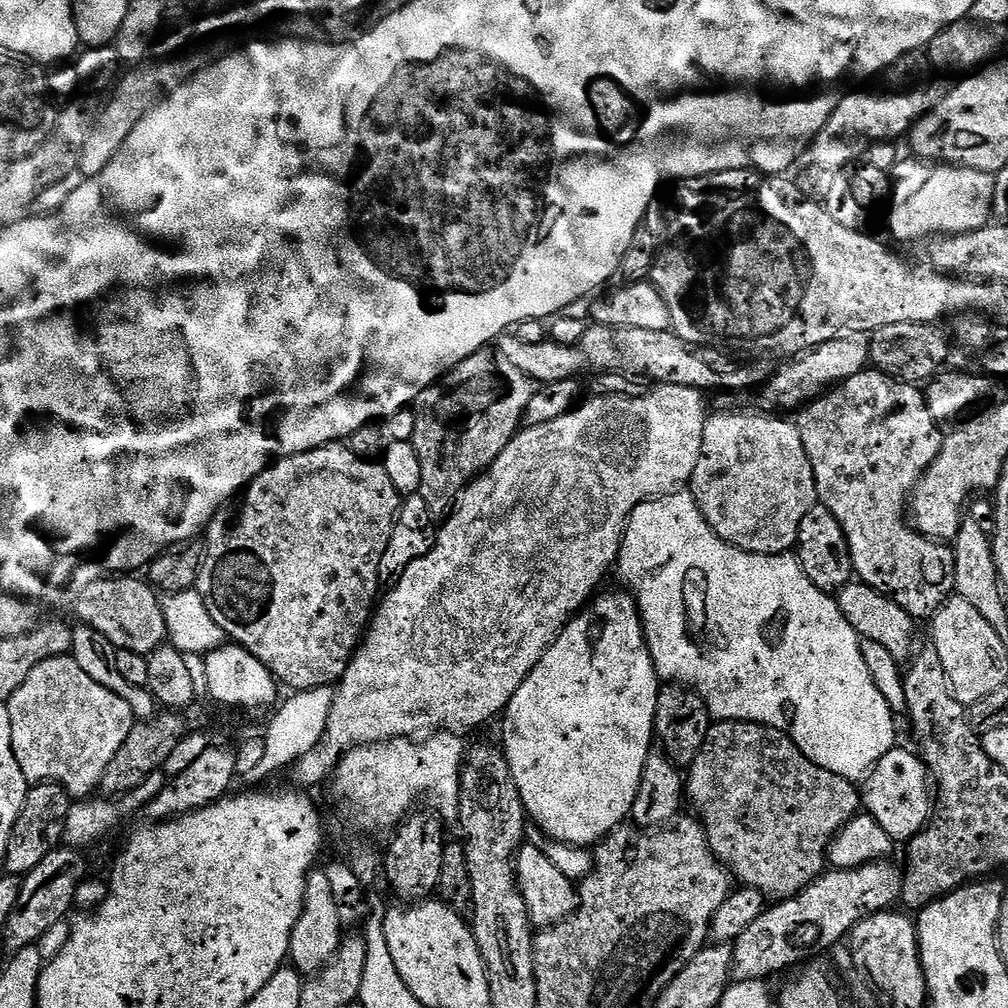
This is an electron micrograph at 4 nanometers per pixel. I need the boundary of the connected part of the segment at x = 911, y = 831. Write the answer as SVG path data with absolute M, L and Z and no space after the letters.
M903 746L892 748L864 777L860 803L863 811L890 834L892 841L912 840L928 827L934 815L934 788L924 761L915 751L907 752Z

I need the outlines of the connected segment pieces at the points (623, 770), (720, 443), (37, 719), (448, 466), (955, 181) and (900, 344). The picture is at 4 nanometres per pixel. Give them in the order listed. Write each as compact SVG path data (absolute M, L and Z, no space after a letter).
M627 591L608 592L597 595L583 610L576 613L560 631L560 637L542 654L538 666L518 686L518 694L510 698L508 707L502 713L504 720L504 757L512 771L514 782L518 786L518 794L524 803L527 819L541 830L545 837L558 843L577 846L595 846L615 828L621 827L631 817L634 798L638 794L638 782L642 782L642 766L646 766L648 753L654 747L654 710L658 706L658 694L662 681L656 674L656 667L644 637L644 624L640 621L640 610L635 599Z
M724 412L721 416L709 415L708 421L704 423L704 441L698 458L698 466L694 466L694 474L690 491L698 510L706 518L710 531L718 534L720 540L734 548L740 549L741 553L754 556L783 556L791 553L796 548L798 530L802 526L802 518L810 514L818 506L816 499L816 483L814 482L814 470L810 466L810 458L806 458L806 446L802 446L802 434L795 423L788 420L779 420L776 416L731 416Z
M70 654L52 657L34 666L22 686L6 703L12 728L11 745L27 781L30 784L58 783L76 800L87 799L99 789L106 767L136 723L128 702L91 680Z
M481 350L449 368L415 400L416 421L411 442L414 450L418 450L418 462L422 462L422 486L418 495L426 498L426 506L430 506L433 517L443 517L455 505L460 493L477 476L487 472L498 454L506 450L517 432L521 431L524 411L526 406L530 406L530 398L534 398L537 387L535 380L514 370L495 351Z
M901 158L896 163L890 173L892 182L892 198L888 210L888 222L886 225L887 231L892 231L892 236L896 240L901 240L902 243L908 244L911 240L924 240L929 238L943 238L945 236L957 236L963 232L977 232L979 228L985 227L989 223L992 216L992 199L994 198L994 186L996 185L996 177L991 172L978 172L969 168L953 168L948 164L930 164L920 161L915 158Z
M899 324L898 326L882 326L877 332L871 333L870 339L868 341L868 358L871 364L871 367L875 371L886 374L887 376L892 377L894 380L902 380L905 384L915 384L917 386L923 385L925 382L931 381L933 378L940 375L942 369L945 367L944 364L948 360L948 338L950 342L950 336L943 332L943 327L937 326L935 324Z

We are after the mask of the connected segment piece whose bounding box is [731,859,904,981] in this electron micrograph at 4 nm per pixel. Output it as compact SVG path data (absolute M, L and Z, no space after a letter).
M887 859L861 868L825 871L797 896L765 907L750 930L745 930L731 945L732 980L767 981L768 976L776 976L787 968L795 969L811 961L808 959L815 952L830 951L858 922L889 911L899 901L904 881L901 865L892 863Z

